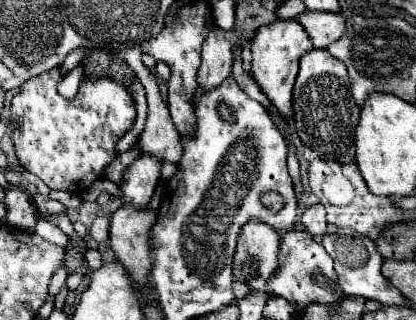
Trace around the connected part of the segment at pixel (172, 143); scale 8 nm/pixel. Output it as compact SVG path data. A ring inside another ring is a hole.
M135 46L135 48L129 48L129 50L123 50L123 52L109 52L113 58L121 58L141 80L141 84L145 86L145 92L147 92L147 104L149 104L149 112L147 112L147 124L137 140L139 144L139 152L141 154L147 154L147 156L155 156L157 160L161 162L177 162L181 158L181 142L179 142L179 132L169 116L169 110L167 110L167 104L161 100L159 96L159 88L157 88L157 80L155 76L149 72L149 68L145 68L145 64L141 62L141 48Z

